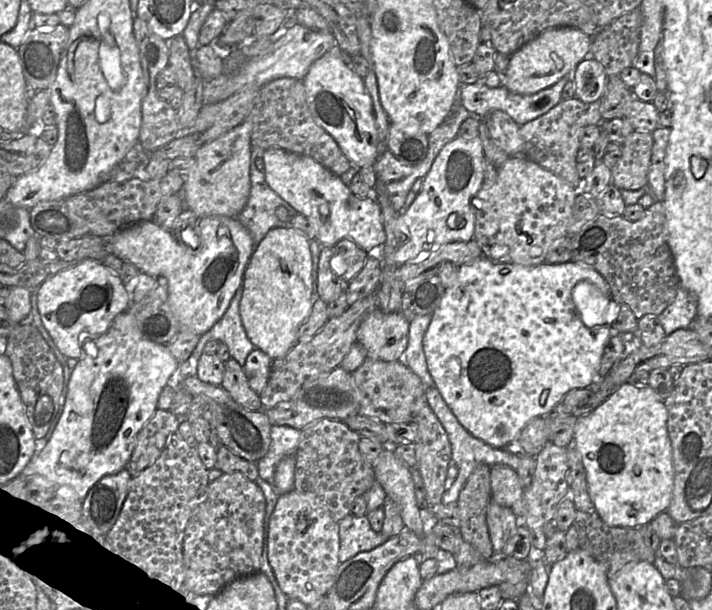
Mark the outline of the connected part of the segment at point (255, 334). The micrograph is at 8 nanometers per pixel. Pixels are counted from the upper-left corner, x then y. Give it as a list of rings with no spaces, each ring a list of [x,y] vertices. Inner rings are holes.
[[[274,228],[271,229],[263,240],[260,242],[258,247],[252,253],[250,260],[244,271],[242,279],[242,297],[239,304],[240,316],[242,320],[243,327],[245,332],[255,346],[255,348],[265,352],[272,360],[281,358],[285,356],[292,347],[297,343],[298,332],[301,326],[305,323],[309,317],[312,309],[312,257],[309,249],[310,241],[306,238],[305,235],[295,230],[294,228]]]

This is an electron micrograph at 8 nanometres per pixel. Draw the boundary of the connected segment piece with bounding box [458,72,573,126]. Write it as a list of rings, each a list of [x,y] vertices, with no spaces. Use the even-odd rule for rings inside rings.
[[[573,72],[562,77],[552,86],[531,95],[513,93],[502,84],[496,88],[486,86],[483,81],[474,84],[462,84],[459,87],[458,102],[471,114],[470,116],[484,119],[492,111],[500,110],[508,114],[521,126],[540,117],[556,106],[562,100],[562,89],[569,80],[573,80]]]

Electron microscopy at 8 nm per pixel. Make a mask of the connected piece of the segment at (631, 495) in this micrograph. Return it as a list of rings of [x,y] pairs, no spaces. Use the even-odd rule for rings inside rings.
[[[626,382],[619,386],[603,403],[587,415],[577,418],[572,446],[580,453],[588,483],[588,493],[599,517],[609,526],[641,527],[649,523],[660,513],[666,512],[672,497],[674,485],[673,455],[667,430],[667,409],[661,399],[649,386],[634,386]]]

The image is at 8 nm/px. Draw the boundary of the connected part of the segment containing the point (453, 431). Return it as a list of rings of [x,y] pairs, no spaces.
[[[427,387],[425,397],[431,410],[434,412],[438,420],[444,427],[450,445],[451,445],[451,459],[458,468],[458,475],[451,487],[444,491],[441,502],[445,505],[456,504],[459,493],[464,487],[468,477],[473,472],[476,466],[480,464],[492,467],[494,465],[506,465],[513,469],[517,469],[520,464],[520,455],[516,450],[494,448],[482,440],[474,437],[469,433],[458,421],[450,407],[447,405],[439,391],[435,387]]]

